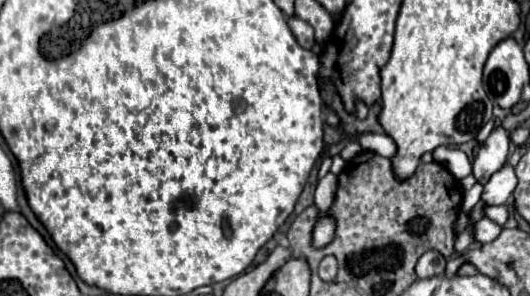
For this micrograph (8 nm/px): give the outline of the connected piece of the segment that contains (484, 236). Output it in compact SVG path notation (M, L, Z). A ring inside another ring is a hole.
M481 219L481 221L477 221L475 223L475 241L479 241L479 243L491 243L491 241L495 241L497 237L499 237L499 233L501 233L501 225L497 225L495 221L491 221L491 219Z

